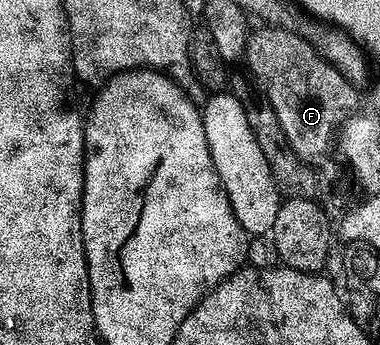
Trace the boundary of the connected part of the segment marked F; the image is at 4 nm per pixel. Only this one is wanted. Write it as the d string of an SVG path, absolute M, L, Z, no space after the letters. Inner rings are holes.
M285 27L256 28L250 34L243 63L253 74L252 82L261 86L264 102L275 109L279 129L283 129L293 152L300 159L314 161L335 147L345 125L358 114L359 91L301 35Z

